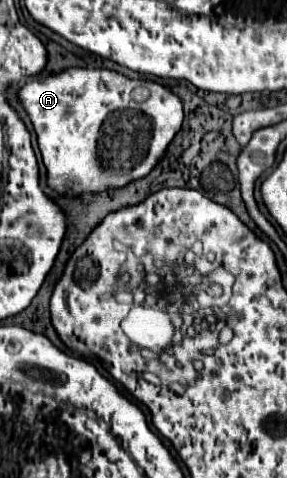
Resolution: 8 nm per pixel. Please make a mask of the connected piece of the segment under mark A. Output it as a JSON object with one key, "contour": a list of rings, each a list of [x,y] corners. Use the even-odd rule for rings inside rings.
{"contour":[[[70,67],[44,79],[34,77],[18,89],[18,99],[26,115],[30,117],[38,137],[38,149],[46,165],[46,185],[62,197],[82,197],[84,193],[98,195],[104,191],[122,189],[132,181],[144,179],[164,157],[170,141],[180,131],[184,119],[180,97],[166,87],[150,81],[128,79],[108,69]],[[140,85],[150,89],[150,97],[142,103],[136,103],[130,93],[134,87]]]}

